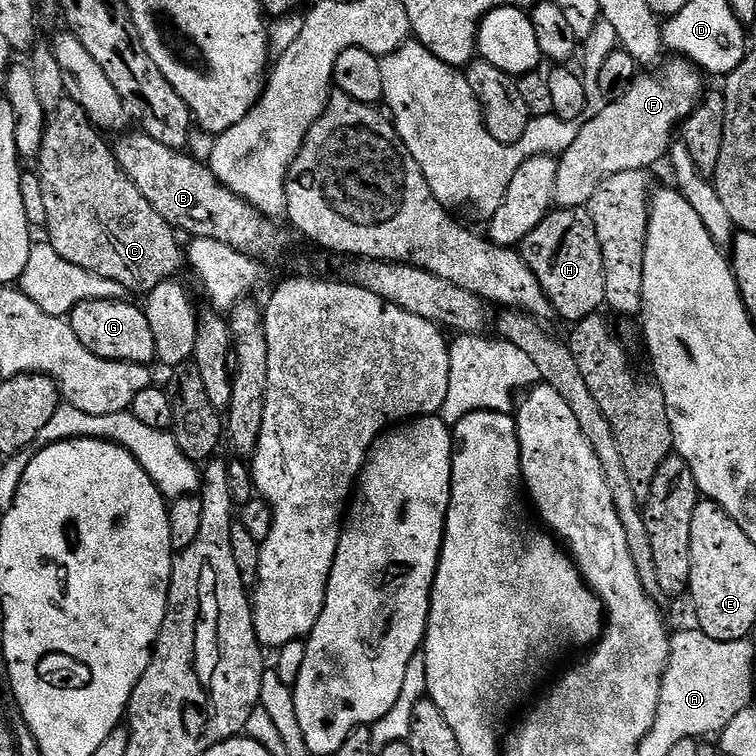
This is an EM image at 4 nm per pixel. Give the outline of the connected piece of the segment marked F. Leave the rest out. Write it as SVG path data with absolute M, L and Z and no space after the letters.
M672 58L672 61L664 68L660 77L637 75L624 92L619 93L593 120L584 120L582 130L578 138L574 138L574 146L566 150L558 160L558 182L554 182L555 203L560 208L583 208L588 199L594 194L594 190L606 178L614 174L622 174L626 170L638 170L643 172L651 169L651 164L656 164L660 159L669 155L674 143L672 131L679 129L683 121L699 104L702 93L705 91L705 77L699 68L690 60Z

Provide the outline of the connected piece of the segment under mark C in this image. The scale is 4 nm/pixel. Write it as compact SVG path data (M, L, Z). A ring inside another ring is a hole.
M65 98L58 106L58 110L54 110L47 117L47 124L44 127L44 137L42 138L41 150L38 157L38 175L42 184L42 195L46 202L46 225L47 243L54 246L54 250L58 250L58 254L62 254L62 258L66 258L66 262L74 262L74 266L82 266L82 270L86 270L90 274L98 274L98 278L110 278L110 282L118 282L123 286L125 293L141 292L147 294L153 292L162 282L179 277L181 274L180 267L183 269L186 264L186 252L180 248L181 237L178 235L177 229L166 222L166 218L162 218L162 214L158 214L158 210L154 210L154 206L150 206L150 202L146 202L146 198L142 198L142 190L138 190L134 186L134 182L123 172L122 166L116 161L116 153L113 145L103 140L101 129L93 124L92 119L86 114L86 110L82 110L82 106L78 106L78 102Z

